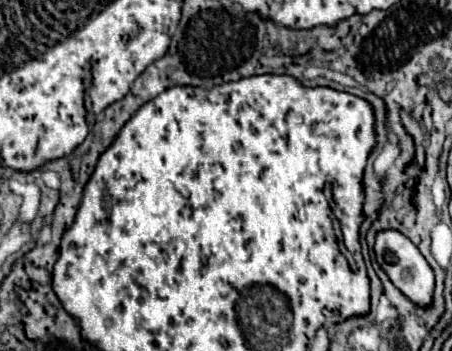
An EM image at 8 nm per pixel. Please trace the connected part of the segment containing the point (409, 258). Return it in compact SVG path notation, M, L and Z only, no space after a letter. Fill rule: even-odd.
M387 230L387 232L379 232L377 234L377 242L375 242L375 252L377 252L377 260L383 266L383 270L389 274L391 282L419 308L429 308L433 304L433 290L435 290L435 274L431 270L431 266L427 264L427 260L423 258L423 254L417 250L417 246L403 234L395 232L395 230ZM391 252L395 256L395 262L389 264L385 262L385 254Z

